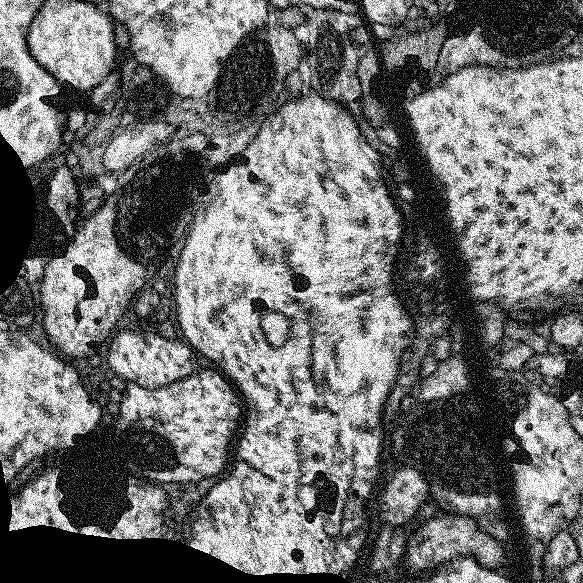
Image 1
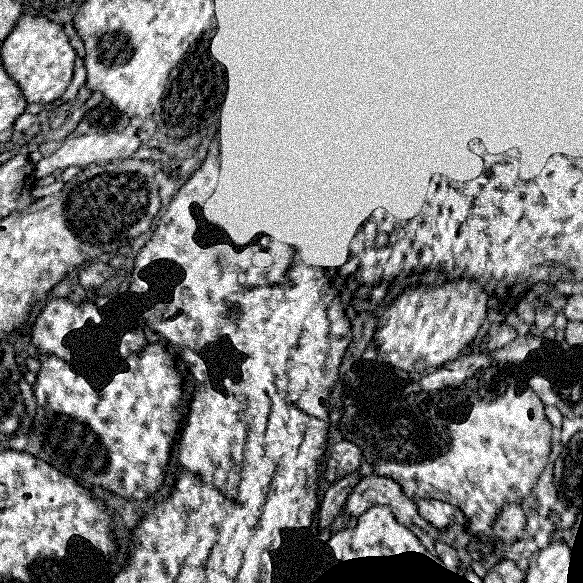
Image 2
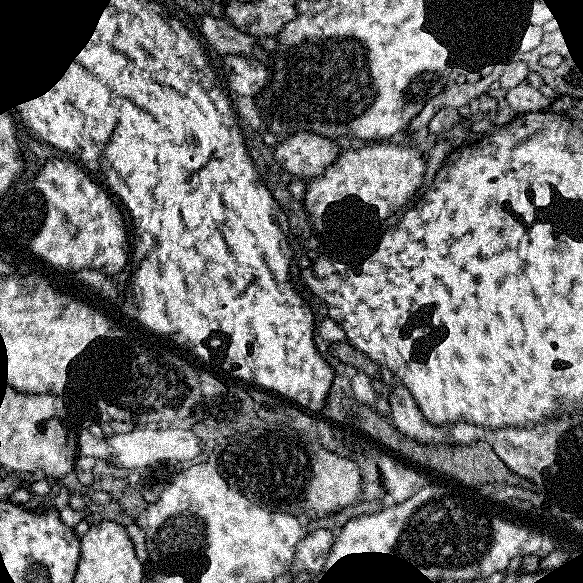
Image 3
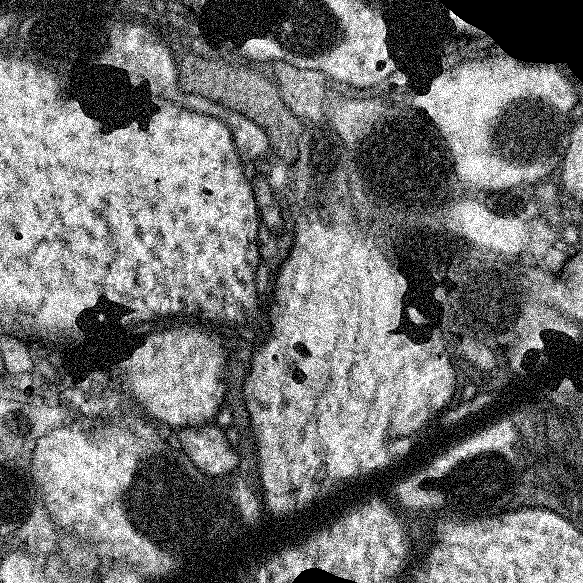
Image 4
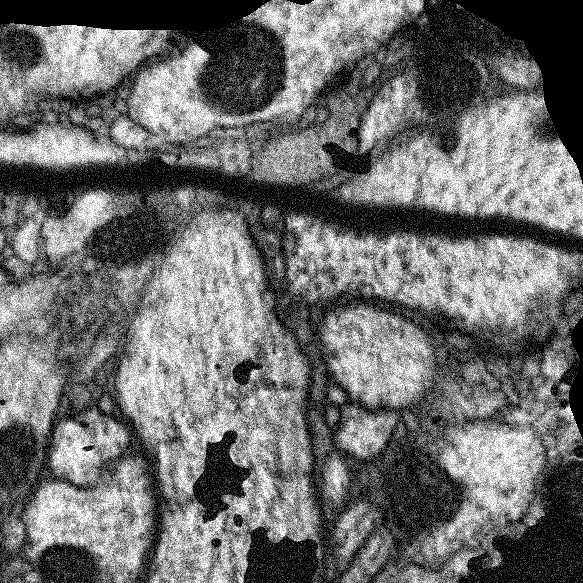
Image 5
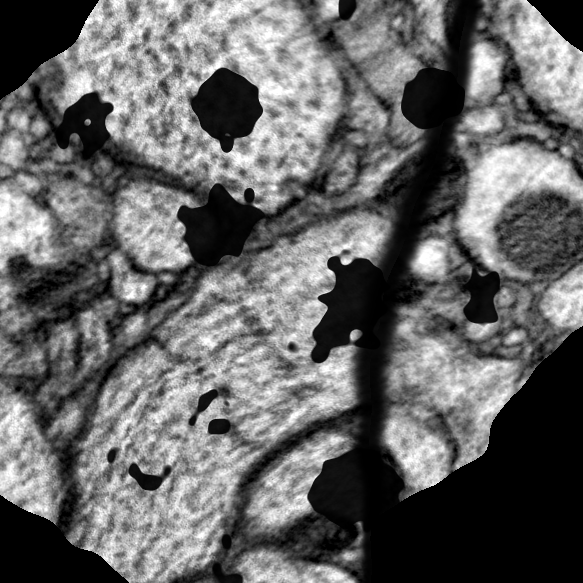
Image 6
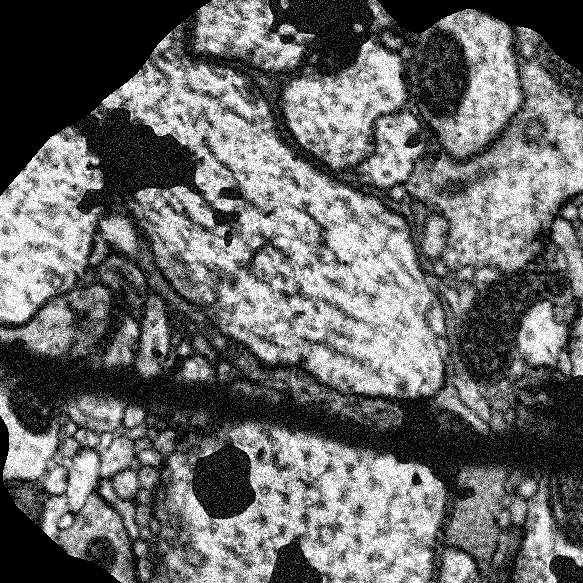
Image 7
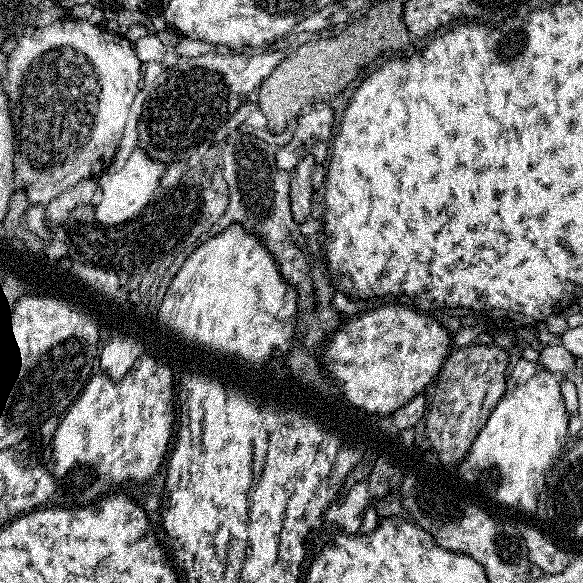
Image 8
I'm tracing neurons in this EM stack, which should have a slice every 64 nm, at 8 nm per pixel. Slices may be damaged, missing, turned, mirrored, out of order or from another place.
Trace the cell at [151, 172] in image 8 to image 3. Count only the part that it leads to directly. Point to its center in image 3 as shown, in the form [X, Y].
[138, 447]

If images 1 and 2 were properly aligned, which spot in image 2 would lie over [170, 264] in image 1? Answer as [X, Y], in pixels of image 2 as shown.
[125, 253]

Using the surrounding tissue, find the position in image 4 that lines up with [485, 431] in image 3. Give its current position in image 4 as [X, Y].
[172, 98]

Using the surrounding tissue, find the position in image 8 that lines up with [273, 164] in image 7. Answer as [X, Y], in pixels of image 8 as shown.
[207, 419]

